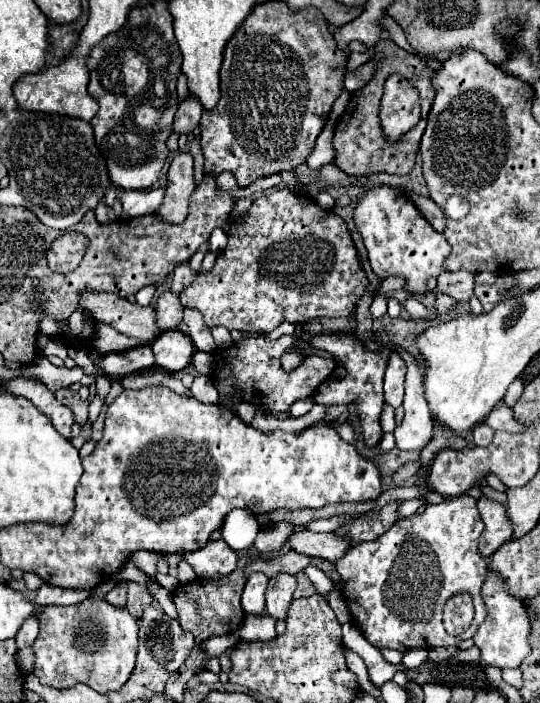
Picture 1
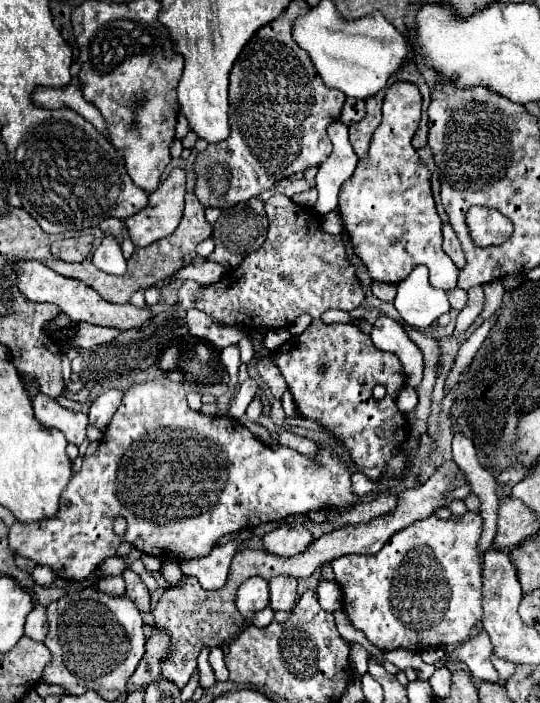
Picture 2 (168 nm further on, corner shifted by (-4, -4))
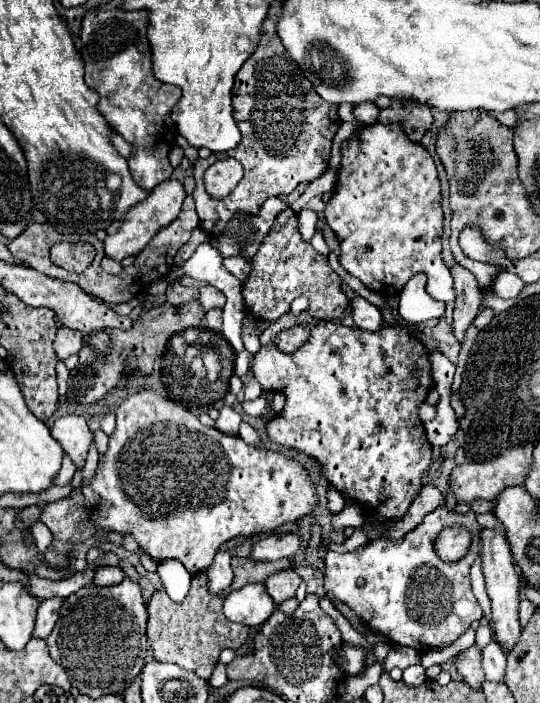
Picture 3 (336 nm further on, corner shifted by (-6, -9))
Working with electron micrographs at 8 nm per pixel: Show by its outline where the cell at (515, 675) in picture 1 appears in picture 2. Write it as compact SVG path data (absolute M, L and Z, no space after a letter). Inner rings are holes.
M490 656L490 660L492 660L492 664L494 664L494 668L496 668L496 672L498 672L498 676L502 678L502 680L508 680L508 676L514 672L514 664L510 664L510 662L506 662L506 660L502 660L502 658L496 658L496 656Z

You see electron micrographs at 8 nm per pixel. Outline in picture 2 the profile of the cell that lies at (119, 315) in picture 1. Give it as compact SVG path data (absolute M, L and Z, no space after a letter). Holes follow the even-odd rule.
M18 260L12 262L14 266L14 274L18 276L18 288L20 292L32 300L32 302L52 302L56 304L62 312L70 314L72 322L90 322L96 326L110 326L116 330L130 330L130 328L140 328L144 320L148 320L152 316L152 312L148 308L136 308L132 304L110 304L106 302L96 290L92 290L90 286L74 280L74 278L64 278L60 274L56 274L54 270L46 268L42 262L36 260Z

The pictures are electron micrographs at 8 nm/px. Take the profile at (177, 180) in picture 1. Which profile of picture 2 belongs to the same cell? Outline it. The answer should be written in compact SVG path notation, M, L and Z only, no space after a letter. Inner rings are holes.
M174 168L170 176L164 182L160 182L160 186L148 196L146 208L142 208L140 212L124 220L124 226L134 246L140 246L140 248L148 246L154 240L160 240L176 230L182 218L182 210L184 210L184 194L186 194L186 172L182 168Z

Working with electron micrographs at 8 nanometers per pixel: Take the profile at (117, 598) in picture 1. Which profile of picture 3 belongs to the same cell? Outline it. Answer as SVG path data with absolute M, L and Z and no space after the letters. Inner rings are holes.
M98 567L94 573L94 585L98 587L110 587L110 585L118 585L120 581L124 581L124 571L120 567Z

